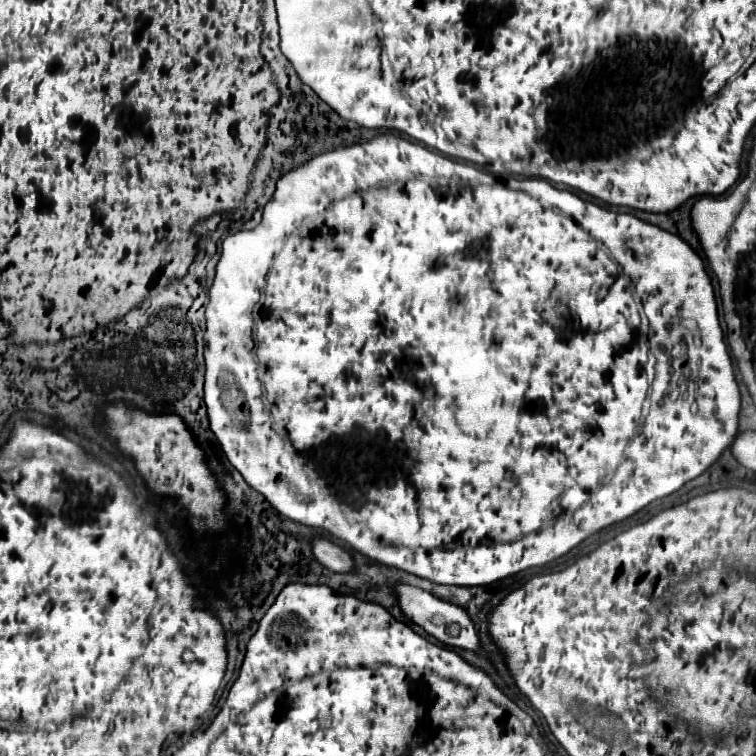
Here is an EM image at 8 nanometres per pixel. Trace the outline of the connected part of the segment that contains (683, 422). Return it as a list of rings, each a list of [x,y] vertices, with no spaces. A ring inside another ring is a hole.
[[[381,133],[365,143],[355,143],[349,147],[341,147],[323,155],[317,155],[303,165],[291,169],[289,173],[281,175],[277,181],[277,191],[273,199],[265,205],[263,219],[253,229],[241,229],[223,241],[223,251],[217,263],[217,273],[213,285],[209,289],[209,305],[205,311],[207,329],[205,329],[205,405],[209,427],[215,433],[219,445],[227,461],[243,475],[243,479],[259,491],[281,515],[303,523],[313,529],[321,529],[331,533],[333,537],[349,543],[355,551],[413,575],[425,577],[439,585],[489,585],[503,577],[515,575],[529,567],[545,565],[569,549],[579,545],[589,535],[609,527],[617,521],[623,521],[649,505],[655,499],[667,497],[673,491],[681,489],[687,481],[699,477],[705,469],[709,469],[719,455],[731,445],[739,431],[739,409],[741,409],[741,395],[733,373],[733,361],[727,353],[727,345],[723,341],[723,331],[717,317],[717,303],[715,293],[705,271],[703,259],[677,235],[663,231],[651,223],[645,223],[629,213],[614,212],[602,207],[593,201],[583,200],[577,193],[570,190],[555,189],[551,183],[541,178],[526,178],[523,176],[495,175],[474,164],[458,161],[442,156],[437,151],[425,149],[423,145],[411,143],[399,135]],[[363,483],[377,483],[379,493],[371,491],[367,501],[365,493],[359,485]]]

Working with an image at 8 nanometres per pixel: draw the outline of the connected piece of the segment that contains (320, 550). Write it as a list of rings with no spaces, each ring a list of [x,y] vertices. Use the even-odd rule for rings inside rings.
[[[313,537],[313,541],[311,541],[311,551],[313,551],[315,559],[317,559],[321,565],[325,565],[327,569],[331,569],[331,571],[347,573],[347,571],[351,571],[351,569],[355,567],[353,557],[351,557],[345,549],[337,547],[335,543],[331,543],[331,541],[323,539],[323,537]]]

